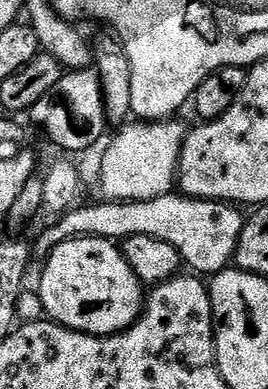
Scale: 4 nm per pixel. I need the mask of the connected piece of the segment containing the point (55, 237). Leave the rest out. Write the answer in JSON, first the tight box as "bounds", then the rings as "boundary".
{"bounds":[34,192,246,276],"boundary":[[[179,192],[137,202],[96,200],[93,206],[80,204],[68,213],[59,215],[49,230],[41,232],[36,246],[34,242],[34,250],[37,255],[44,256],[49,250],[71,238],[123,240],[130,236],[154,236],[154,240],[166,240],[166,244],[174,247],[180,254],[181,263],[187,269],[188,266],[192,269],[189,271],[200,276],[211,276],[229,269],[236,257],[236,245],[246,221],[245,215],[240,215],[236,210],[239,209],[235,205],[226,202],[189,198]]]}

